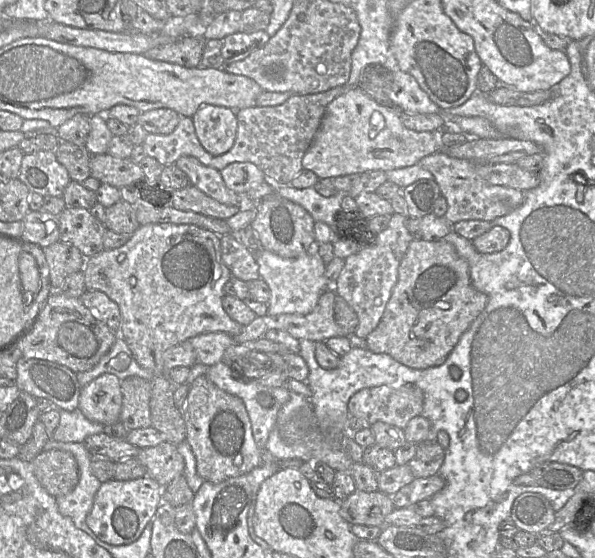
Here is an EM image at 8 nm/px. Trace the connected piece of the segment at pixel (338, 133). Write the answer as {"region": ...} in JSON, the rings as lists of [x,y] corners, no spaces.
{"region":[[[352,87],[345,94],[337,97],[326,107],[320,127],[302,159],[302,167],[314,172],[319,179],[336,178],[349,174],[362,174],[366,171],[389,171],[413,166],[421,159],[442,150],[440,131],[417,132],[408,129],[402,122],[397,106],[389,109],[378,104],[359,87]]]}

